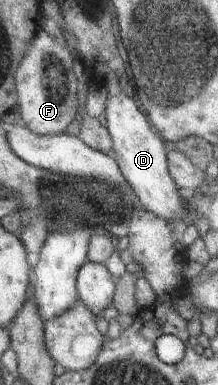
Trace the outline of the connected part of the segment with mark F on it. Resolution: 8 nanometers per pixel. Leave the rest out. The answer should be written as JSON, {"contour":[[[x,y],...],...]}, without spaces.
{"contour":[[[41,26],[38,35],[29,44],[28,54],[21,62],[16,75],[22,119],[35,133],[63,134],[77,119],[79,75],[75,75],[73,63],[75,55],[69,51],[68,44],[59,43],[51,33],[47,32],[47,26]]]}

